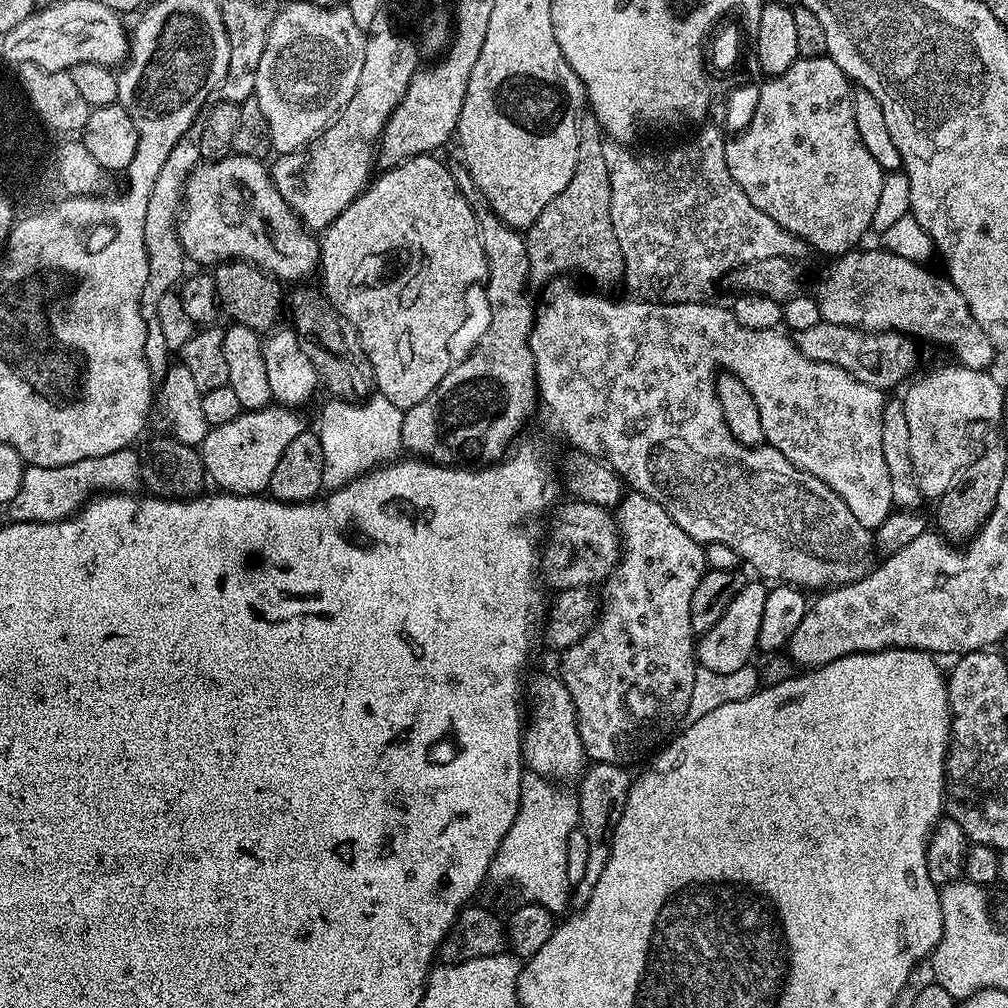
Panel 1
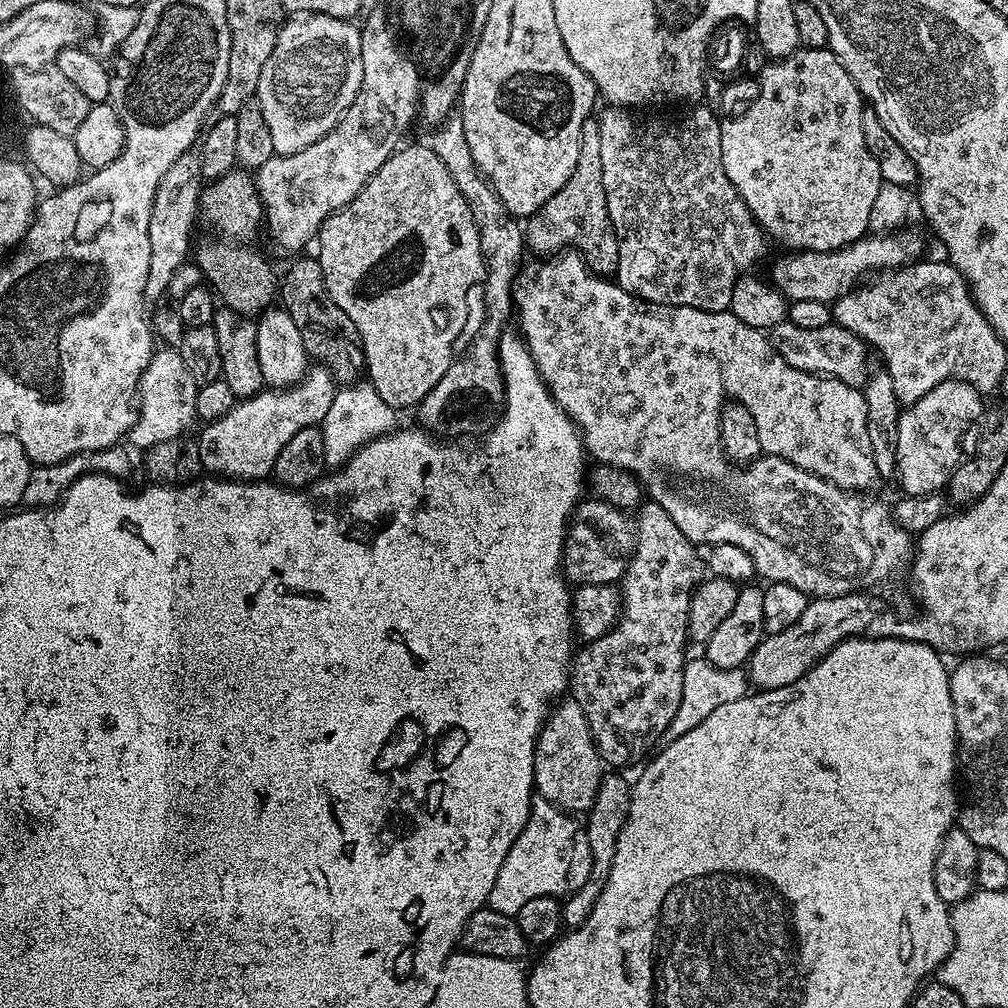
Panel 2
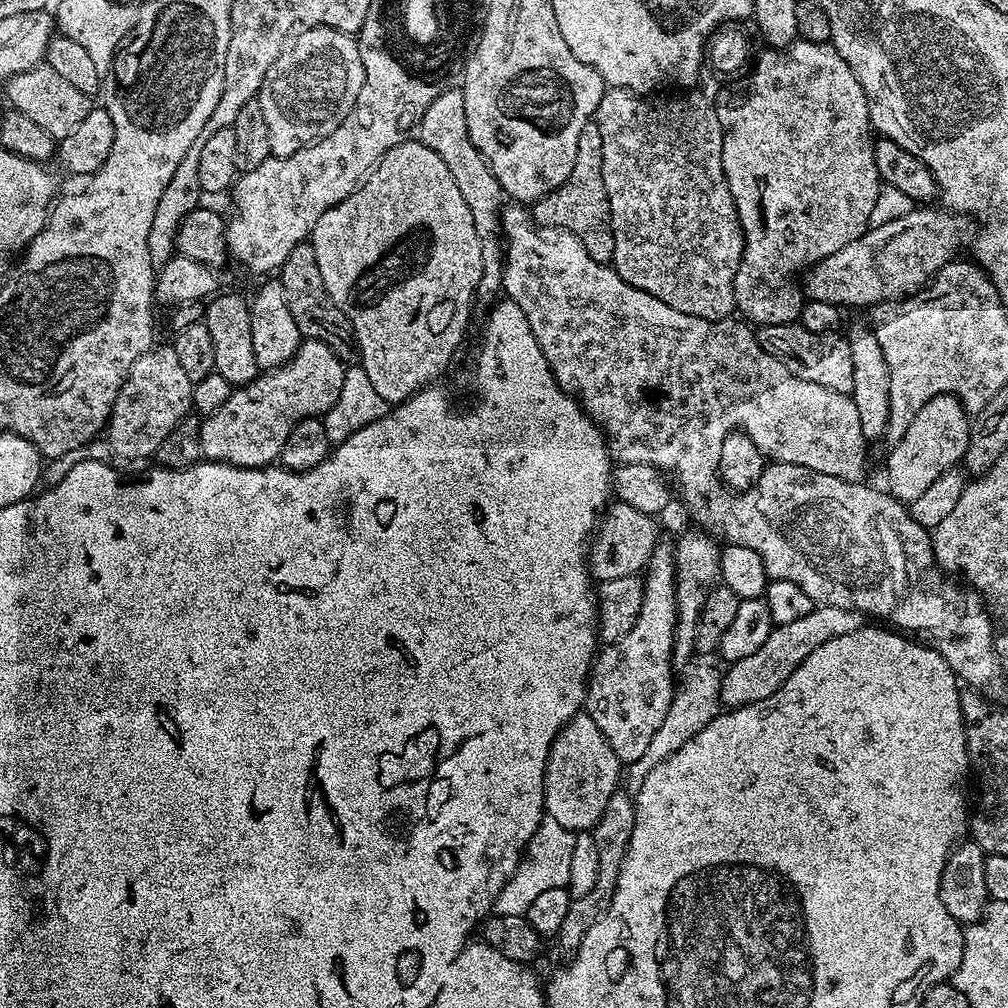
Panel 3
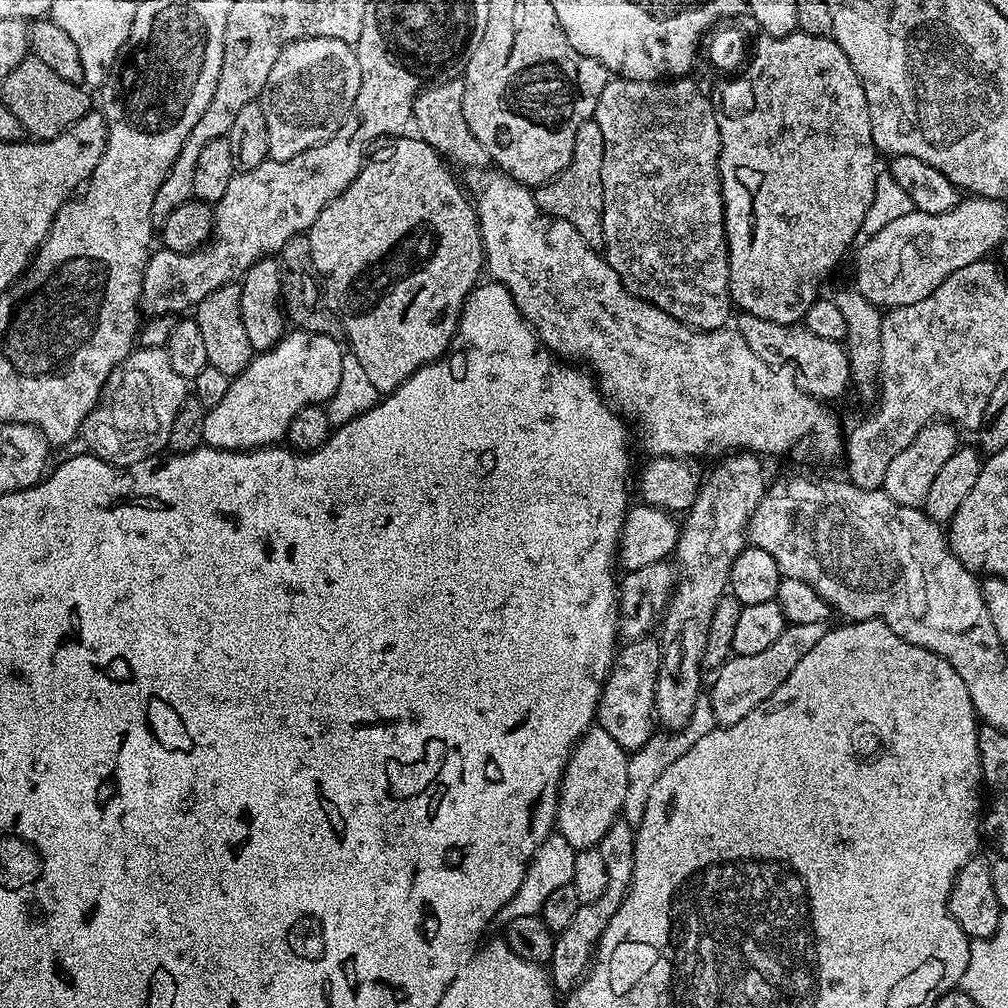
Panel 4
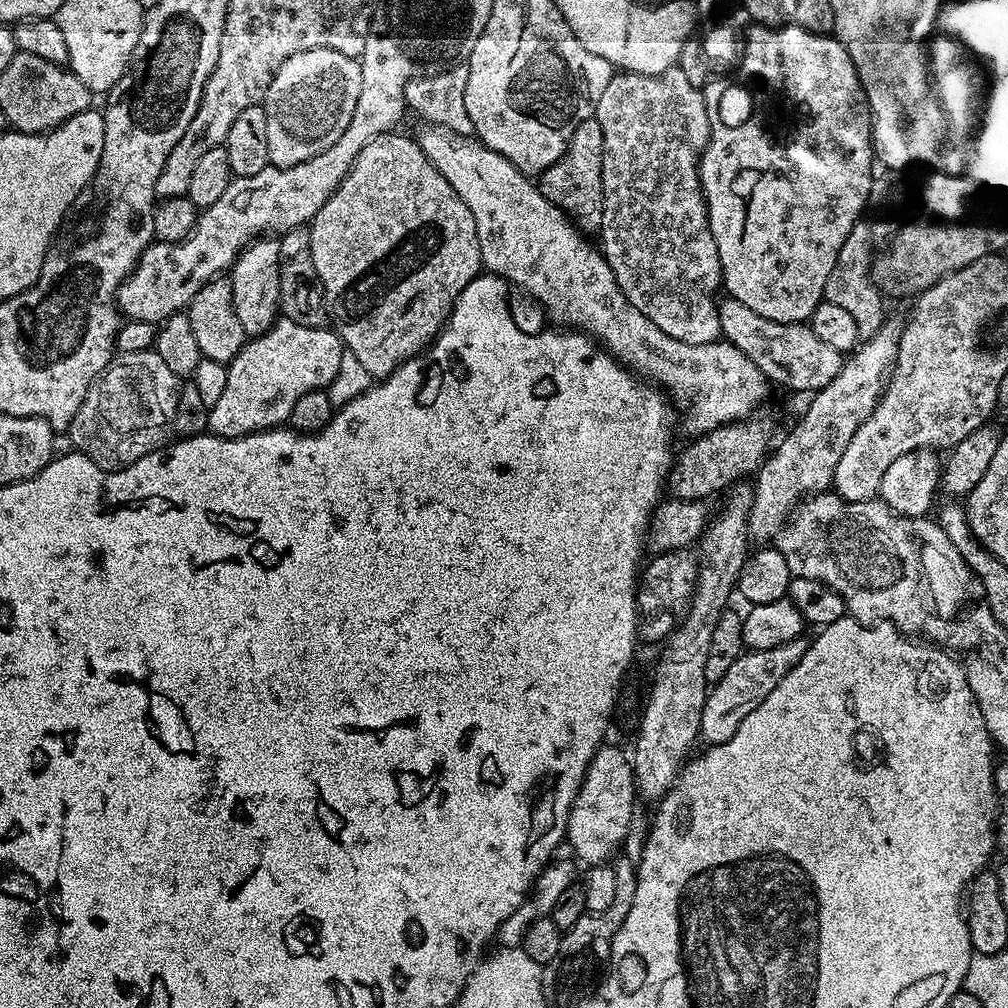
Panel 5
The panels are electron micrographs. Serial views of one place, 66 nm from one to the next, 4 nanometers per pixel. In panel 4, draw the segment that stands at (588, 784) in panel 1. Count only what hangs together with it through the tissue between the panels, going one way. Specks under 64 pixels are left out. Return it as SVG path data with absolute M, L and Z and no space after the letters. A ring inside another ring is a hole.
M623 818L615 820L610 826L610 830L606 830L606 834L602 834L598 849L606 864L606 890L592 904L581 904L578 914L574 914L573 920L570 921L570 926L566 926L566 930L562 930L556 936L554 954L550 961L550 975L552 987L556 989L557 993L571 992L589 971L594 953L602 938L602 930L606 930L606 926L610 926L610 918L614 918L614 914L618 914L618 906L622 906L622 902L630 890L630 882L634 874L635 841L634 829Z

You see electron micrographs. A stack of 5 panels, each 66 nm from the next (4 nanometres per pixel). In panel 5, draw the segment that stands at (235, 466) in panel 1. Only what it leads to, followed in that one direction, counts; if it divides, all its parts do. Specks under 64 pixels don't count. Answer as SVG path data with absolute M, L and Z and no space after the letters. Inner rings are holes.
M283 318L277 319L270 330L261 336L251 337L240 353L227 364L226 390L222 398L218 398L218 402L214 402L214 406L208 410L208 432L213 436L238 438L248 436L251 432L267 432L270 428L281 427L290 418L294 402L298 402L302 394L319 392L334 382L344 350L339 331L331 327L311 328Z

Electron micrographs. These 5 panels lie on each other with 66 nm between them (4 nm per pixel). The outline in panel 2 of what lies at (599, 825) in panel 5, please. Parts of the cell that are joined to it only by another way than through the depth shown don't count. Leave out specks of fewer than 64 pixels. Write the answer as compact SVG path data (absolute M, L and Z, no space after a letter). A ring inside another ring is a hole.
M571 698L559 701L549 712L540 737L536 739L534 754L534 788L539 799L549 800L562 812L569 814L587 813L598 794L598 786L606 775L606 765L600 759L600 751L582 714L582 706Z

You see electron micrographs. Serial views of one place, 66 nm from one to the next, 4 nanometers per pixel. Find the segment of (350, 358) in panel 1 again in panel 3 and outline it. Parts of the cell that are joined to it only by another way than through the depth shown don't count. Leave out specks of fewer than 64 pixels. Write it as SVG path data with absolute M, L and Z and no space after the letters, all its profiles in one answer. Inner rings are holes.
M305 242L290 250L290 258L286 258L286 262L278 270L278 279L286 298L286 306L294 317L301 337L304 340L320 340L338 353L347 353L348 344L350 348L350 341L353 339L352 330L347 316L328 297L322 282L322 270L318 270L311 243Z

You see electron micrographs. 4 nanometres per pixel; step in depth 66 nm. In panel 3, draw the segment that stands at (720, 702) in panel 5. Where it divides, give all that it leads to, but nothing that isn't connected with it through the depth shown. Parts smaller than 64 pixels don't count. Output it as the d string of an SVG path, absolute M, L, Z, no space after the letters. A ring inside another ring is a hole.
M826 606L813 607L806 618L798 618L798 622L777 624L773 627L770 638L762 642L762 647L747 658L735 661L728 673L724 672L721 684L721 698L729 709L741 708L747 704L758 702L762 698L770 698L781 686L788 681L790 674L798 670L798 666L822 642L830 642L830 638L838 638L842 634L850 634L854 630L865 627L866 617L862 612L855 612L849 608Z

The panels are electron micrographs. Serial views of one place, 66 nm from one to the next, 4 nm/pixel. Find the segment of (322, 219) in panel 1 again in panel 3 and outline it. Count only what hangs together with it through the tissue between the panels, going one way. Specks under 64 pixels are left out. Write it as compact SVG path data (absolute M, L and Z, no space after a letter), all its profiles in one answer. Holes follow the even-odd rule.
M366 10L366 22L362 22L360 27L358 43L364 71L362 90L358 90L358 98L350 114L342 118L338 130L289 156L269 156L266 162L262 162L262 166L258 166L258 170L243 173L231 189L232 217L227 217L224 240L228 243L229 257L233 261L237 260L248 272L272 274L279 270L286 258L290 258L290 250L311 237L318 218L322 218L326 210L338 206L338 202L359 188L364 177L391 148L409 139L411 132L408 131L411 128L413 131L419 125L420 115L442 91L441 85L428 80L427 70L417 71L414 66L400 66L396 58L390 60L380 50L378 38L372 36L371 10Z

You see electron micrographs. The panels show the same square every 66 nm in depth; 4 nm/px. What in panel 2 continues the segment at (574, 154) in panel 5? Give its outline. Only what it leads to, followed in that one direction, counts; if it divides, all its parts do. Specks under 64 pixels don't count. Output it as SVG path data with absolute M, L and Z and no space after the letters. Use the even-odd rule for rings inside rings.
M590 118L582 122L582 134L578 146L578 163L574 174L539 210L526 220L526 244L540 254L555 254L575 250L584 257L588 267L597 276L611 277L618 266L618 242L612 219L606 206L606 186L602 186L602 145L598 138L600 121Z

